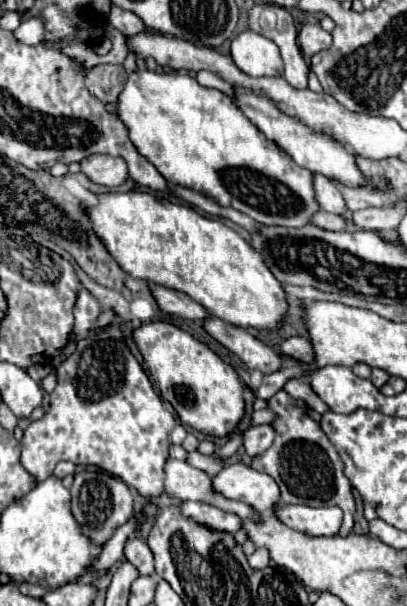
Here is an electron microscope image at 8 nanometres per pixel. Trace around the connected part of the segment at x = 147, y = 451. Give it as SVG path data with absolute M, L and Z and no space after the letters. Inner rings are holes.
M111 326L95 334L93 338L79 340L75 354L71 354L57 368L57 386L51 392L49 410L41 420L29 424L21 440L21 466L35 478L35 482L43 482L45 478L49 478L55 464L61 460L83 466L99 466L101 470L121 478L141 496L153 500L163 494L165 462L169 460L171 446L169 434L175 424L175 416L167 410L165 402L153 390L141 364L129 352L121 332Z

